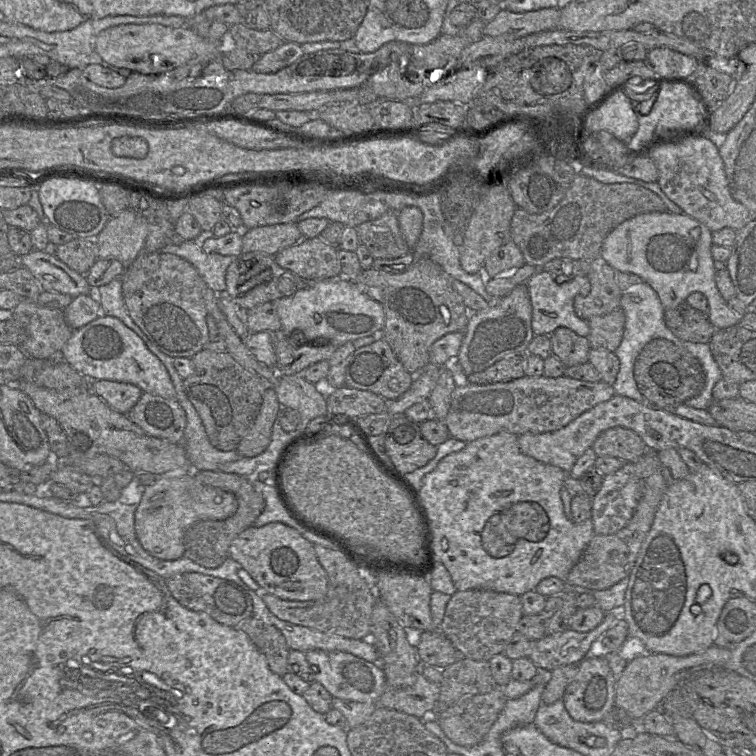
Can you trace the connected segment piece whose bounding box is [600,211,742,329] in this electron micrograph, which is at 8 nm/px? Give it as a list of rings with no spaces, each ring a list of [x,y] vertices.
[[[651,212],[636,215],[615,227],[604,239],[600,256],[616,272],[636,274],[650,285],[657,293],[664,310],[676,309],[693,292],[702,293],[708,301],[706,314],[709,321],[716,329],[723,329],[740,324],[742,316],[727,306],[727,301],[716,287],[711,246],[712,232],[699,221],[684,213]]]

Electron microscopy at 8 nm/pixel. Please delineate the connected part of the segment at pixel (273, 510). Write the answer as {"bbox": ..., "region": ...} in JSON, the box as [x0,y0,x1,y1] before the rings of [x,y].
{"bbox":[247,474,334,550],"region":[[[272,474],[267,480],[265,480],[267,481],[265,484],[257,479],[254,479],[253,477],[247,478],[249,478],[253,487],[259,493],[261,493],[265,500],[264,510],[255,520],[253,524],[254,527],[261,527],[271,522],[279,522],[295,529],[303,538],[313,545],[318,544],[325,548],[334,550],[334,547],[331,543],[318,536],[306,532],[293,519],[291,519],[278,496]]]}

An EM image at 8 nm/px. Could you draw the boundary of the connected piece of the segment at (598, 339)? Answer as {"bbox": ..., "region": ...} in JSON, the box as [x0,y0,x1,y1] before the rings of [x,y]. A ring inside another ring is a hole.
{"bbox":[588,307,625,352],"region":[[[621,307],[604,315],[593,316],[588,321],[590,347],[614,352],[620,345],[625,326]]]}

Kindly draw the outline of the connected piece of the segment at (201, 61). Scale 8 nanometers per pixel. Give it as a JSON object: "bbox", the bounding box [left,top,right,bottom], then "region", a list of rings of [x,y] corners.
{"bbox":[95,24,233,75],"region":[[[121,24],[117,26],[109,27],[103,31],[101,31],[95,42],[95,50],[97,53],[101,56],[101,58],[108,62],[109,64],[113,65],[114,67],[120,67],[120,68],[126,68],[132,72],[138,72],[142,74],[161,74],[164,72],[171,71],[173,69],[176,69],[178,67],[184,67],[189,65],[205,65],[202,74],[201,75],[209,75],[209,74],[215,74],[215,73],[221,73],[224,70],[231,71],[233,69],[227,69],[223,63],[221,63],[220,56],[222,54],[222,47],[223,43],[217,43],[213,42],[211,40],[205,39],[201,36],[199,36],[191,27],[189,26],[181,26],[178,28],[170,27],[170,26],[164,26],[161,24]]]}

